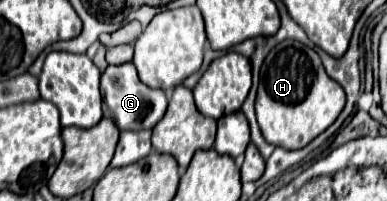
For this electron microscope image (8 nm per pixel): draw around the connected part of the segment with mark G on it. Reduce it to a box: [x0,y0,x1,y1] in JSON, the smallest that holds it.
[100,63,168,131]

